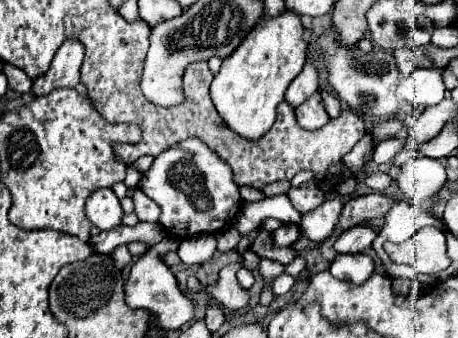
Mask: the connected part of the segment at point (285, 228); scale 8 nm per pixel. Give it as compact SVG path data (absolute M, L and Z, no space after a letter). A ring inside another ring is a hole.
M283 224L271 234L271 240L275 248L283 248L283 246L293 246L299 240L299 236L301 236L301 228L297 224Z

